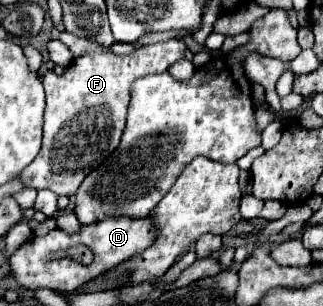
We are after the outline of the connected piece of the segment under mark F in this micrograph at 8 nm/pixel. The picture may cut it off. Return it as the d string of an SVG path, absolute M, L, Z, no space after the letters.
M170 39L166 43L146 45L134 49L130 55L116 55L110 51L100 53L86 53L82 57L76 57L62 75L56 75L54 71L46 71L40 81L46 91L46 113L44 113L44 137L42 137L42 149L38 157L20 173L20 181L30 189L50 189L56 195L74 195L84 181L84 177L94 171L120 143L124 125L126 125L126 113L130 103L130 85L138 77L164 73L168 67L182 59L186 51L186 45L178 39Z

